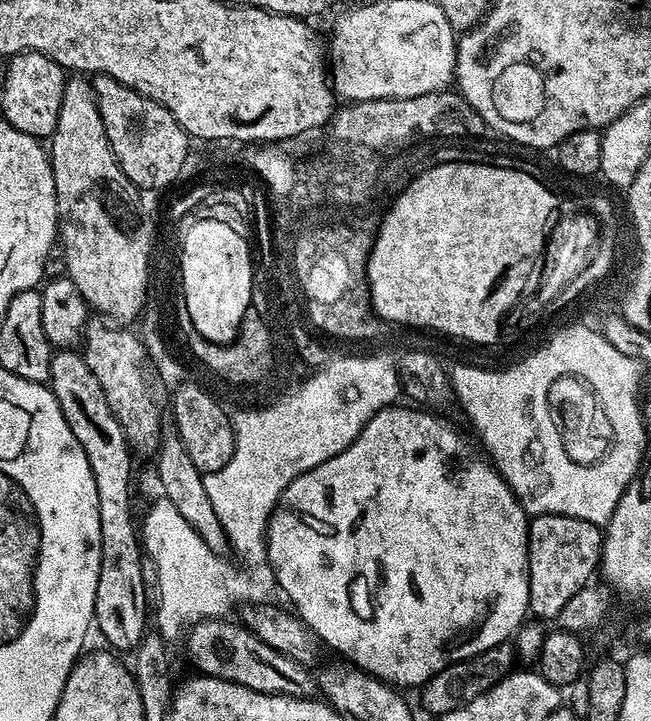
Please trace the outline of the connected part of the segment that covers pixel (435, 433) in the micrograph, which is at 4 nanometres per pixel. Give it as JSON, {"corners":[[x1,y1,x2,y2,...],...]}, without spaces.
{"corners":[[385,410,379,412,374,418,366,424,362,435,356,439,355,444,350,445,346,452,339,452,333,460,328,460,323,466,310,470,308,475,299,476,292,480,290,486,286,486,283,497,276,506,275,513,268,520,268,565,272,567,272,573,276,575,276,587,282,593,288,595,287,603,294,609,295,615,303,620,307,626,316,635,316,639,320,641,325,649,333,648,340,656,345,656,349,660,349,665,355,666,359,671,369,672,372,676,376,676,386,684,399,686,401,689,412,688,415,686,423,686,432,676,442,671,444,667,453,661,468,659,471,656,482,654,483,651,490,650,491,647,498,646,505,642,511,641,513,637,519,633,522,625,525,623,526,617,529,615,529,604,531,596,530,590,530,574,528,573,528,549,526,547,526,513,524,507,521,506,516,495,508,491,508,484,505,482,499,472,487,459,479,460,472,453,472,448,451,428,448,424,436,420,437,413,432,410,412,410,416,412,392,412,396,410]]}

